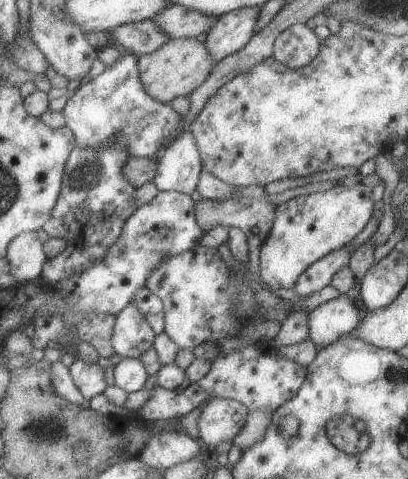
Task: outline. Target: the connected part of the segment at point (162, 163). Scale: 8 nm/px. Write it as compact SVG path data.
M188 130L177 138L158 159L159 167L153 180L161 191L180 191L189 195L197 190L203 173L203 158L193 132Z

